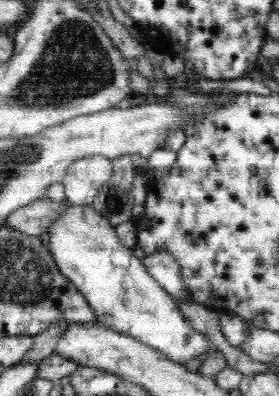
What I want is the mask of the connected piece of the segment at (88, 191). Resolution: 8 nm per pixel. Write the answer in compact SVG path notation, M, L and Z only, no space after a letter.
M101 155L74 160L62 180L65 199L75 205L90 205L112 172L111 159Z

